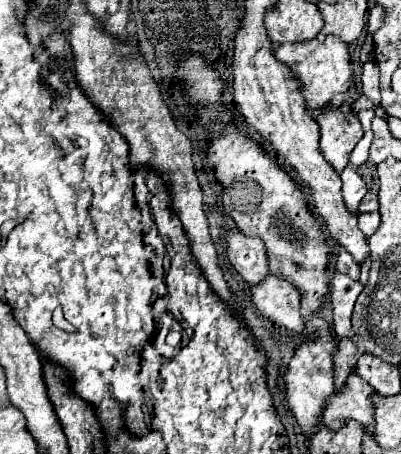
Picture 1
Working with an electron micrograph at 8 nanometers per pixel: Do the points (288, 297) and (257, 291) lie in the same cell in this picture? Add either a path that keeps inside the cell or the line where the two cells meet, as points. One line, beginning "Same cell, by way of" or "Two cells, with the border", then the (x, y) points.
Same cell, by way of (274, 292)

